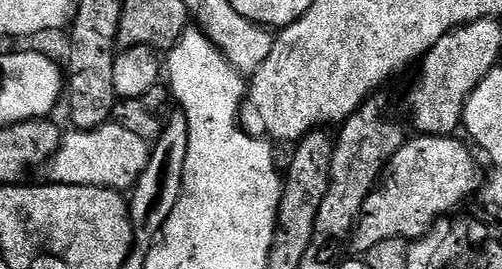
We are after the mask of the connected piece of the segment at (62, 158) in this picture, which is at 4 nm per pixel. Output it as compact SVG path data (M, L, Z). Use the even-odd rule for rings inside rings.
M114 120L96 130L72 129L64 133L57 152L45 167L52 183L60 186L104 186L120 192L137 184L151 155L151 146L141 136L121 128Z

